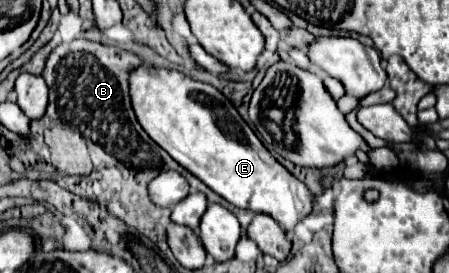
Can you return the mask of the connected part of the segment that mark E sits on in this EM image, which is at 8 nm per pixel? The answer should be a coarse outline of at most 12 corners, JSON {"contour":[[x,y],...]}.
{"contour":[[178,70],[130,74],[136,118],[236,208],[286,232],[314,194],[234,104]]}

